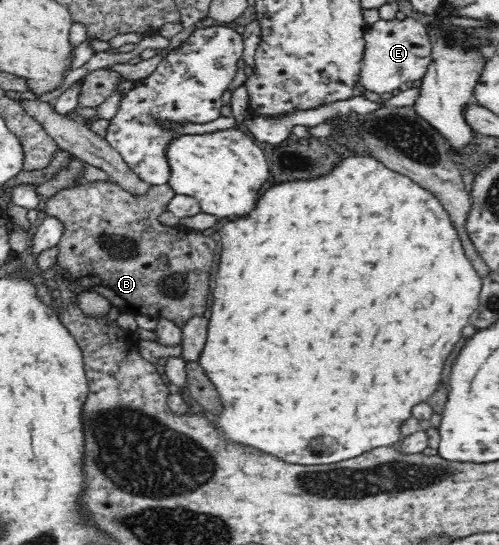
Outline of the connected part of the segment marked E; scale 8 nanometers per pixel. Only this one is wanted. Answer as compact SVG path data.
M381 18L362 28L365 41L359 82L365 90L379 96L390 96L399 92L408 82L422 79L432 61L432 42L426 28L412 18L404 20L382 20Z

